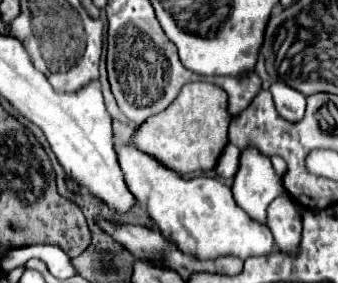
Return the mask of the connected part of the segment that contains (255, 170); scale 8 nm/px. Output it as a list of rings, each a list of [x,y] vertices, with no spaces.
[[[247,148],[241,154],[241,166],[233,182],[235,202],[251,220],[267,224],[267,206],[283,192],[285,188],[271,166],[271,160],[261,156],[257,148]]]

